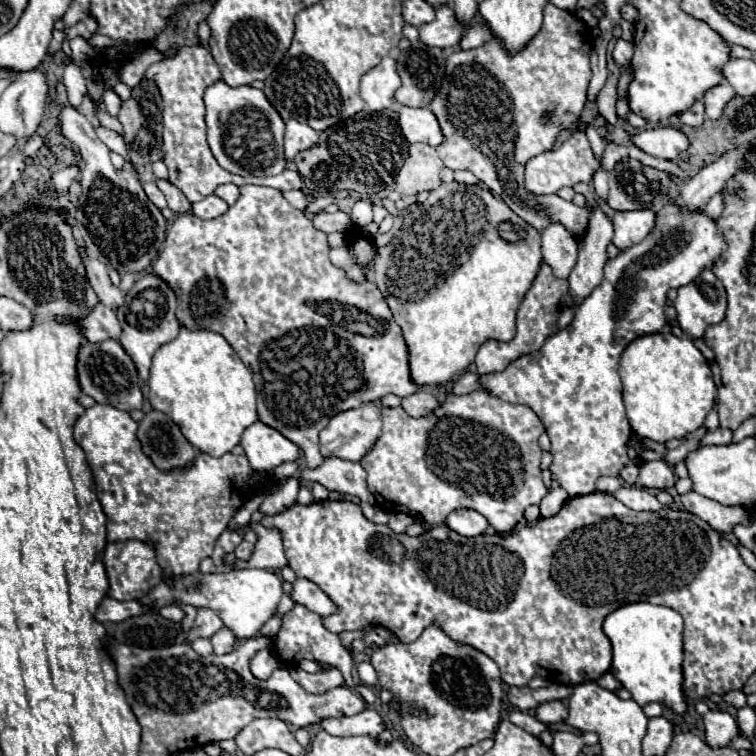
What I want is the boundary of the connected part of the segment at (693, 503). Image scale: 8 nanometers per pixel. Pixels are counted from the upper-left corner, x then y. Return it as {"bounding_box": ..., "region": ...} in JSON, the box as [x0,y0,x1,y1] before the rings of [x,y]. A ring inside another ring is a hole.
{"bounding_box":[680,492,750,534],"region":[[[688,492],[684,496],[680,496],[682,506],[696,514],[698,518],[702,518],[704,522],[708,522],[714,530],[728,534],[732,532],[734,524],[748,524],[750,522],[750,514],[738,506],[722,506],[706,496],[700,496],[696,492]]]}

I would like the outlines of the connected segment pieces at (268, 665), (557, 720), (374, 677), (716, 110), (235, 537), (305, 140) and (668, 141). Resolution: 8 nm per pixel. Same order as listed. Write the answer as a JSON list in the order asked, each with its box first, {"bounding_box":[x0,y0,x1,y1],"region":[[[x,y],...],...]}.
[{"bounding_box":[250,648,274,680],"region":[[[266,648],[260,650],[258,654],[254,654],[254,658],[250,660],[250,670],[258,680],[266,680],[270,678],[270,674],[274,672],[274,654],[268,652]]]},{"bounding_box":[536,700,568,724],"region":[[[560,700],[544,702],[542,706],[536,708],[536,718],[544,724],[562,724],[566,720],[566,716],[568,716],[568,708]]]},{"bounding_box":[358,662,378,686],"region":[[[360,662],[358,664],[358,676],[368,686],[376,686],[378,684],[378,672],[374,670],[374,666],[370,662]]]},{"bounding_box":[704,82,734,120],"region":[[[722,82],[706,92],[704,104],[706,104],[706,116],[712,120],[718,120],[726,108],[726,104],[734,98],[734,90],[728,82]]]},{"bounding_box":[212,528,242,564],"region":[[[226,528],[226,530],[220,534],[220,538],[218,538],[216,546],[214,546],[212,560],[214,560],[216,564],[220,564],[222,556],[224,556],[224,554],[228,554],[228,552],[232,552],[232,550],[234,550],[234,546],[238,546],[240,542],[242,542],[240,532],[238,532],[238,530],[232,530],[232,528]]]},{"bounding_box":[284,120,318,160],"region":[[[296,120],[286,122],[286,134],[284,134],[284,154],[286,160],[294,160],[298,152],[314,146],[314,140],[318,140],[318,132],[312,130],[306,124],[300,124]]]},{"bounding_box":[628,126,678,160],"region":[[[664,126],[650,128],[628,136],[628,140],[642,152],[656,158],[674,160],[678,156],[678,130],[674,128],[664,128]]]}]

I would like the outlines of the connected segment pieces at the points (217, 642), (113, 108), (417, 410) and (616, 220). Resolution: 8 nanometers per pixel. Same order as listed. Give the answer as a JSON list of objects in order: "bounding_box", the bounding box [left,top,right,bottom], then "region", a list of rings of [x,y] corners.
[{"bounding_box":[212,628,236,654],"region":[[[222,628],[218,630],[212,638],[212,646],[214,646],[214,654],[228,654],[230,650],[234,650],[234,642],[236,642],[236,636],[232,634],[230,628]]]},{"bounding_box":[104,90,122,118],"region":[[[106,90],[106,92],[104,92],[104,104],[106,104],[108,114],[114,116],[114,118],[118,118],[118,106],[120,106],[122,102],[120,102],[120,98],[118,98],[112,90]]]},{"bounding_box":[402,388,438,418],"region":[[[422,388],[408,398],[402,398],[402,408],[412,418],[420,418],[420,416],[426,416],[426,414],[434,412],[438,408],[438,400],[434,398],[434,394],[430,394],[428,390]]]},{"bounding_box":[612,210,654,250],"region":[[[634,210],[634,212],[616,212],[612,218],[614,238],[612,244],[618,250],[626,250],[642,242],[654,226],[652,210]]]}]

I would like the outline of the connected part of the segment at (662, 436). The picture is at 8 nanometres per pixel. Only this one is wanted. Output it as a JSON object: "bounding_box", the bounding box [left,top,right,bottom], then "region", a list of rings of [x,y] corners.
{"bounding_box":[620,330,716,442],"region":[[[670,330],[636,338],[620,358],[620,378],[630,426],[652,442],[684,438],[698,430],[714,408],[716,384],[706,358],[690,338],[676,338]]]}

